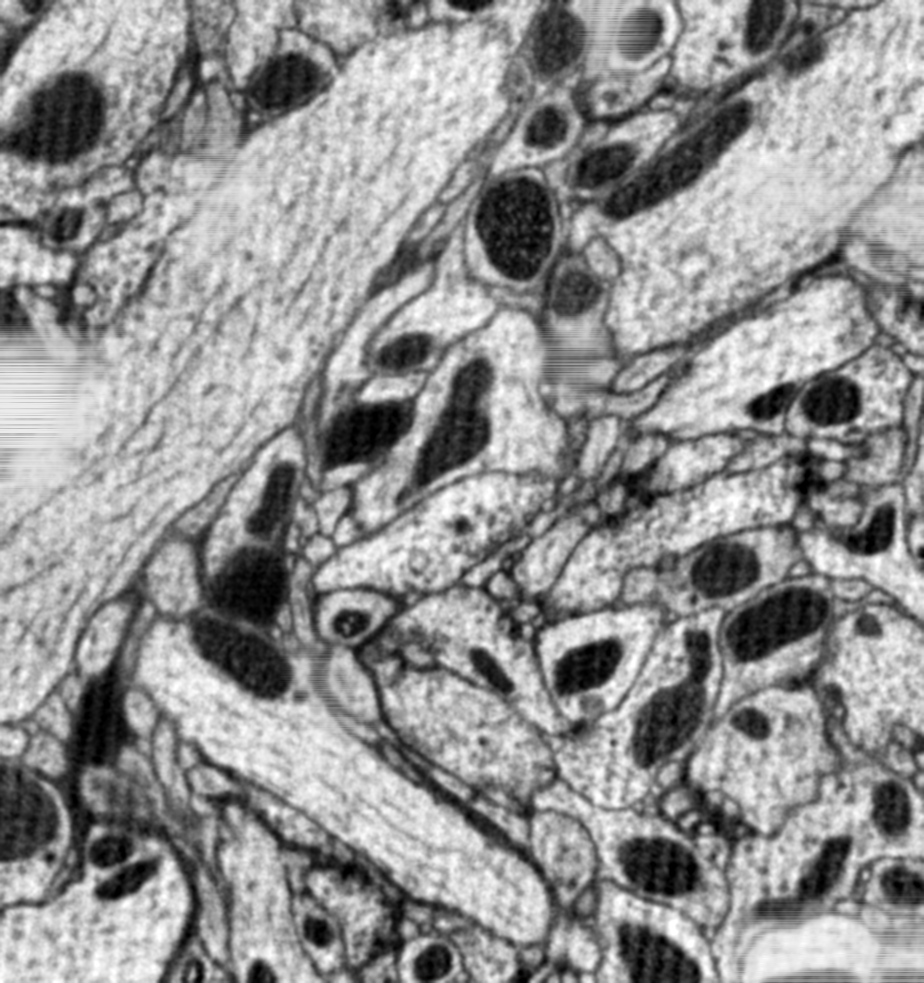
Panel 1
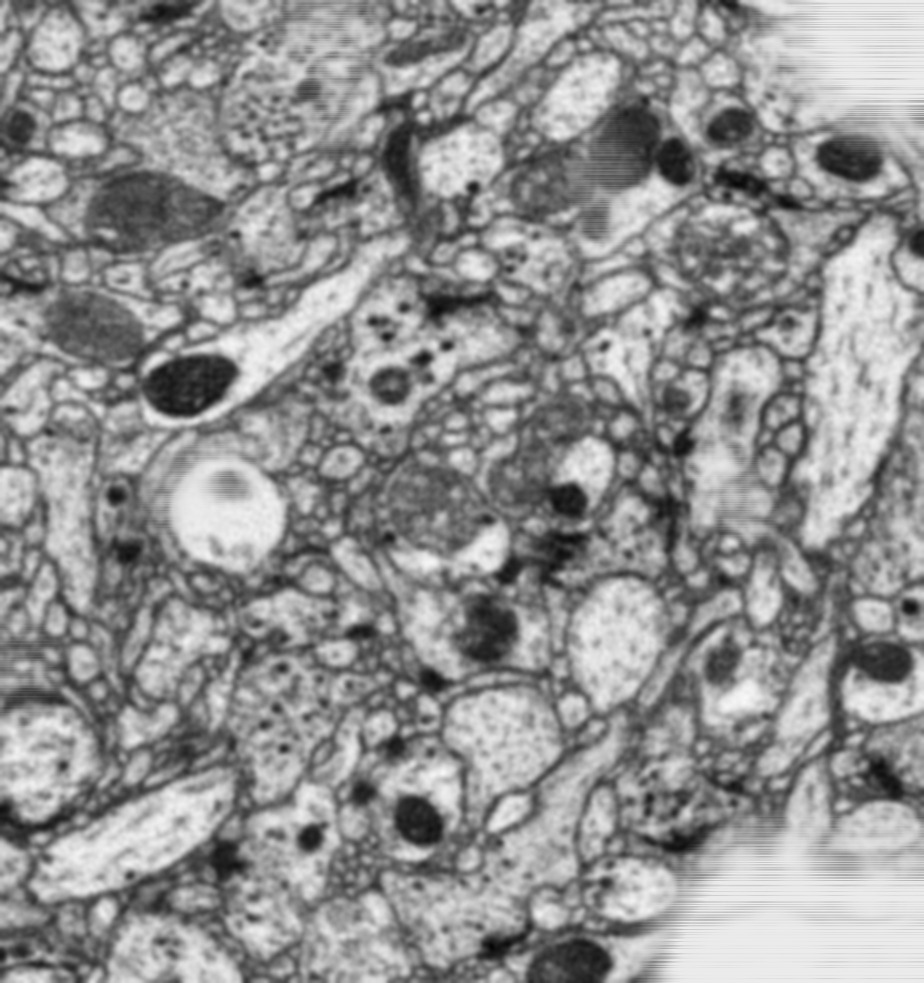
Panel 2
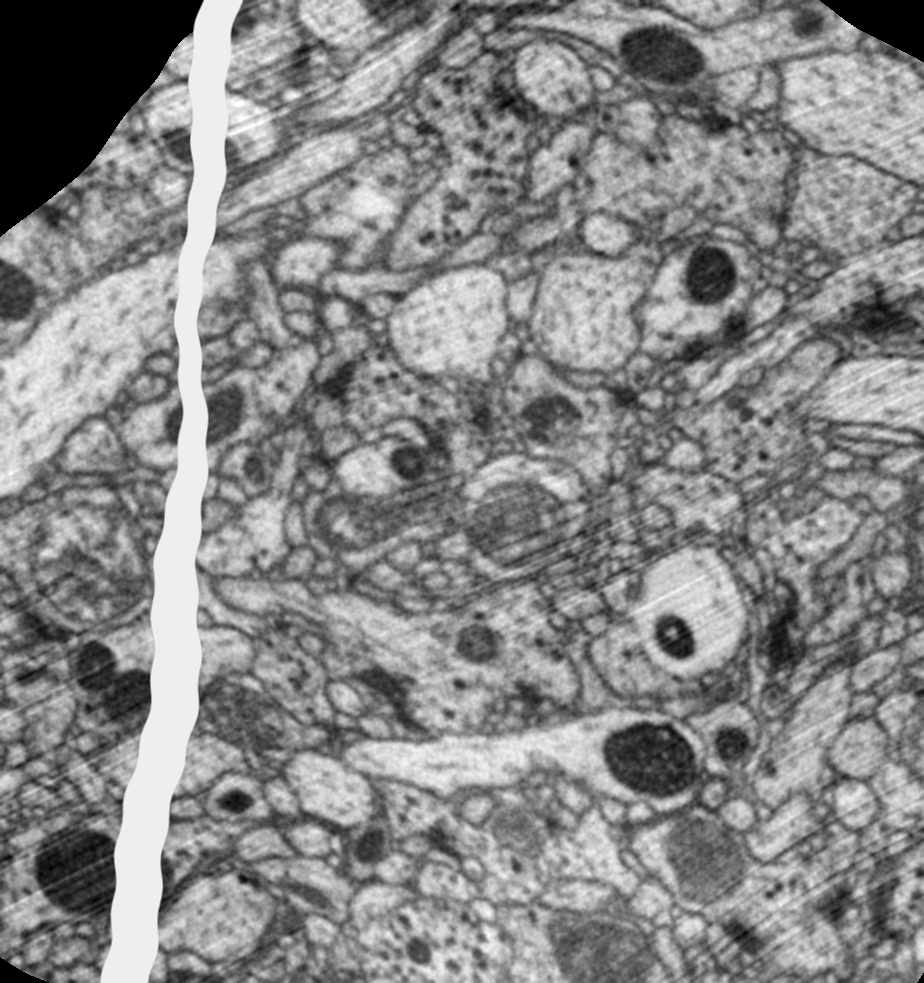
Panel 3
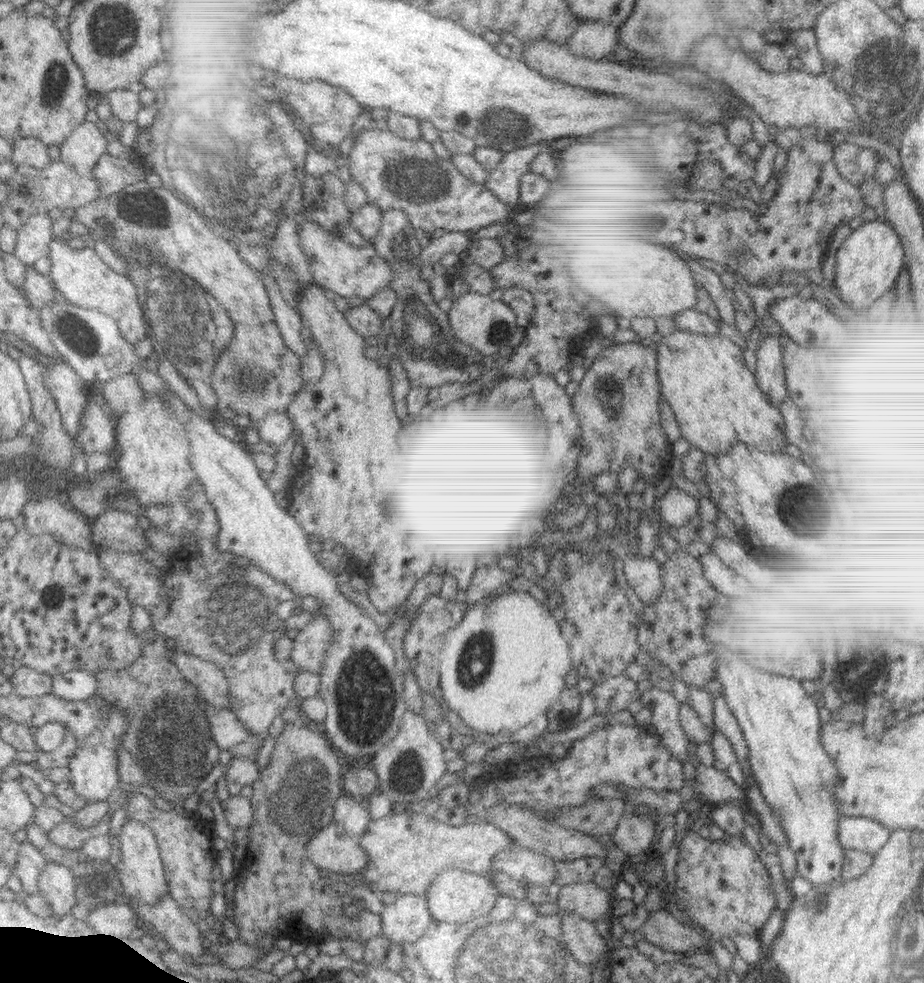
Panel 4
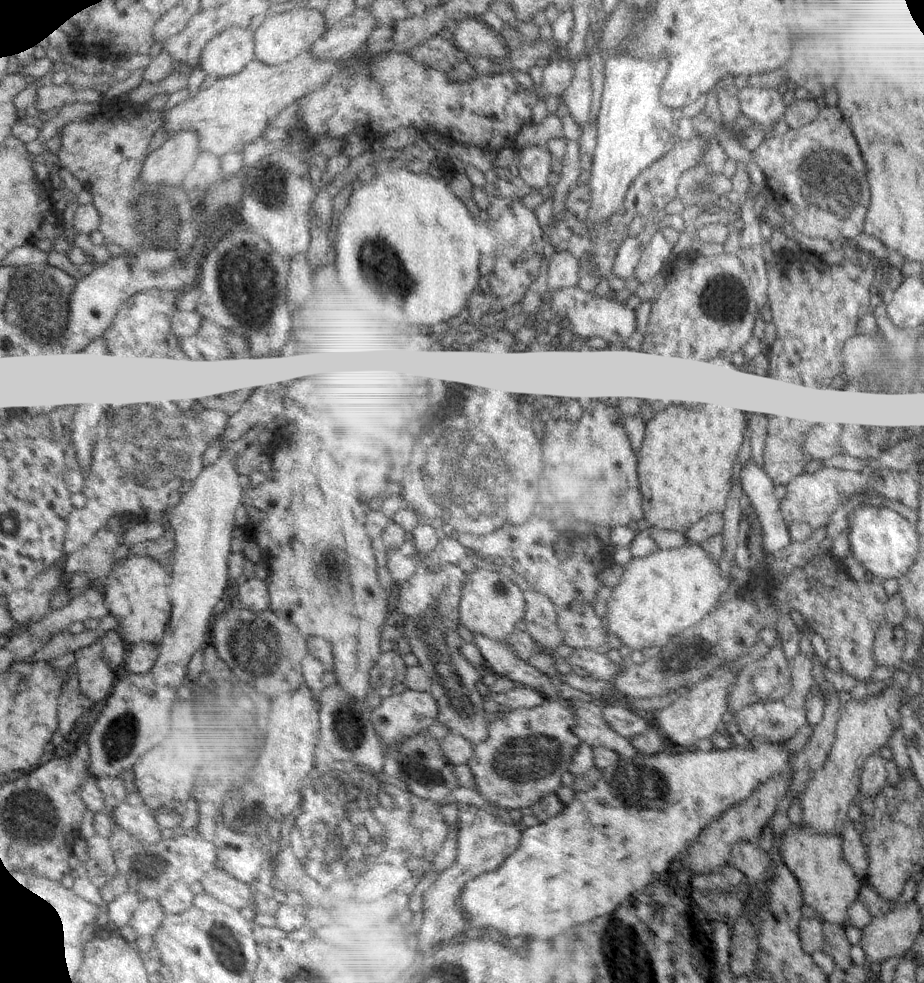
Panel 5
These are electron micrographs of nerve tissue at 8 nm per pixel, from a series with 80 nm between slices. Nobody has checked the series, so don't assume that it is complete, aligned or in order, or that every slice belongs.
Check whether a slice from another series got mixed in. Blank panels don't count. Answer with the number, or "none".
1

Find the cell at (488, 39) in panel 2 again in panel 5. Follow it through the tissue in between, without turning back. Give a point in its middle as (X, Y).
(96, 678)

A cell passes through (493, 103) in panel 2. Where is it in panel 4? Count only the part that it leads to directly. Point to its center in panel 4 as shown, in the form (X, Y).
(123, 393)

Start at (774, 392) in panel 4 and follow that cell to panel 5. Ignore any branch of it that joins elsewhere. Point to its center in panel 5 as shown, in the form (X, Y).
(758, 489)

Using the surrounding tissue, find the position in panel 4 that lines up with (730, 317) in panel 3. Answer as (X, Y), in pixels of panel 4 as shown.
(784, 552)

